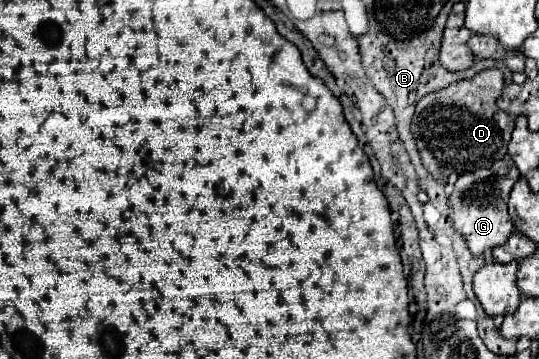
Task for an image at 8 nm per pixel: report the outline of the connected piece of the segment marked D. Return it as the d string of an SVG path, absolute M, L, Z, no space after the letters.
M487 69L483 73L477 73L473 79L457 81L441 91L435 91L431 95L425 95L417 105L415 105L415 115L411 121L411 133L415 137L423 167L431 173L433 179L443 181L451 173L467 173L481 167L491 167L495 161L503 159L507 155L507 141L513 133L515 119L509 113L503 113L497 109L495 101L499 93L503 91L503 75L499 69Z

